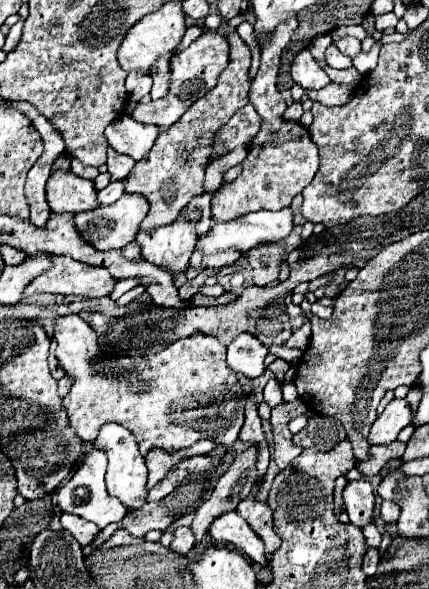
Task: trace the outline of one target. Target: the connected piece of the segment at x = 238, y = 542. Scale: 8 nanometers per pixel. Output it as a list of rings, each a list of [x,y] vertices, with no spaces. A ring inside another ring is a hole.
[[[229,511],[225,515],[221,515],[209,529],[209,535],[215,543],[219,545],[227,545],[235,551],[239,551],[241,555],[249,557],[251,561],[267,567],[269,559],[265,553],[265,545],[259,539],[259,535],[247,525],[247,521],[243,521],[235,511]]]

